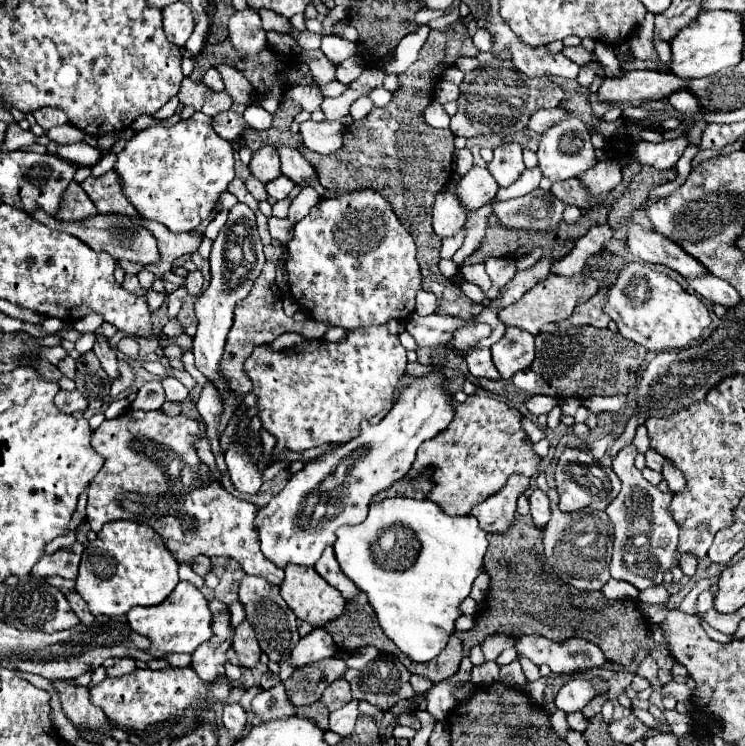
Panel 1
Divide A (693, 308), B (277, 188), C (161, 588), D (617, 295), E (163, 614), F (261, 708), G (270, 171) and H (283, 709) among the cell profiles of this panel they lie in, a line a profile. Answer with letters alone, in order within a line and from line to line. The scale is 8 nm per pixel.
A D
B
C
E
F H
G

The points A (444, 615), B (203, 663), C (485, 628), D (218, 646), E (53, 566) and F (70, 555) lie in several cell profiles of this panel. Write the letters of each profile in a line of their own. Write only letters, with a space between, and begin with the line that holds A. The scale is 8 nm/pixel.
A
B D
C
E F

